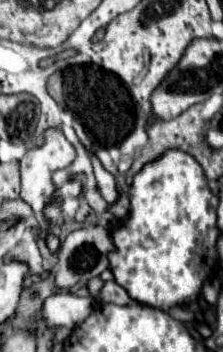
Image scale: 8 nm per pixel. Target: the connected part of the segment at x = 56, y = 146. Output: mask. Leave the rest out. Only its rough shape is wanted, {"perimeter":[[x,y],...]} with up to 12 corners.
{"perimeter":[[47,128],[21,164],[21,200],[35,218],[51,198],[55,170],[75,160],[61,128]]}

